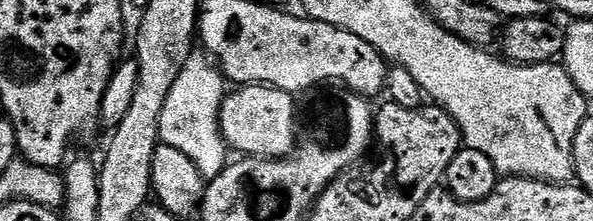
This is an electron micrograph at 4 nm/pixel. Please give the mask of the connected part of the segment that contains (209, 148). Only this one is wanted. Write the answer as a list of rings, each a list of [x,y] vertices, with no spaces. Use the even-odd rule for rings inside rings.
[[[205,51],[191,52],[180,78],[176,78],[164,111],[160,114],[160,140],[167,149],[188,154],[204,178],[213,178],[225,170],[228,145],[222,137],[222,103],[228,95],[228,81],[222,69]]]

